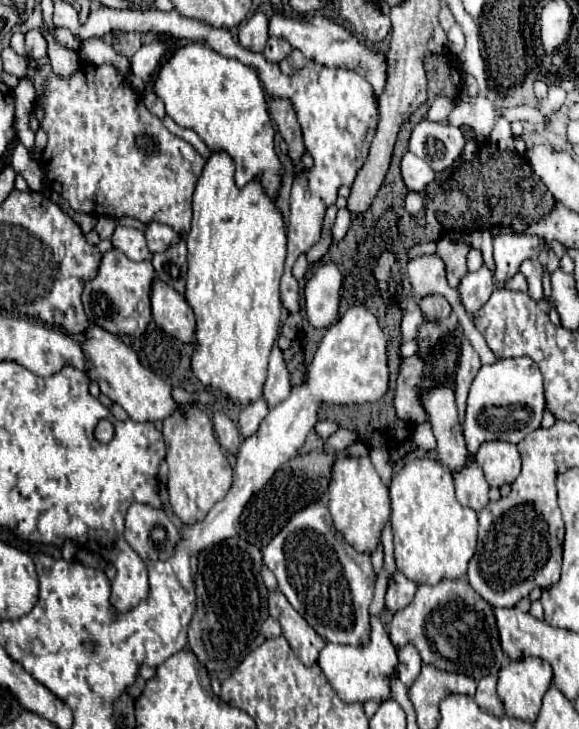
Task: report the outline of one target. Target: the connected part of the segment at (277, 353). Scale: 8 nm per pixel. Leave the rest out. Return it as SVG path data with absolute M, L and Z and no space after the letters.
M278 345L272 347L270 353L270 365L268 365L268 379L264 383L264 399L268 403L268 407L276 407L282 399L286 399L290 395L292 383L290 383L290 375L286 369L286 361L284 361L284 353Z

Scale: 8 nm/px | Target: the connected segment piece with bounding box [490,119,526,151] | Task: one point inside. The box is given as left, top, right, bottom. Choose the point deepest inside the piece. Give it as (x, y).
(502, 135)

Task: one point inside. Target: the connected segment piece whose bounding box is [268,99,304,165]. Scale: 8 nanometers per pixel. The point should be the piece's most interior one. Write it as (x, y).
(282, 112)

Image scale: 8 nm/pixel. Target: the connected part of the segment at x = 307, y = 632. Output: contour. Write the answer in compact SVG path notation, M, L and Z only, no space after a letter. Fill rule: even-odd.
M280 591L268 593L268 613L280 621L282 635L288 639L298 659L306 665L314 665L318 651L326 645L326 641L290 607Z

